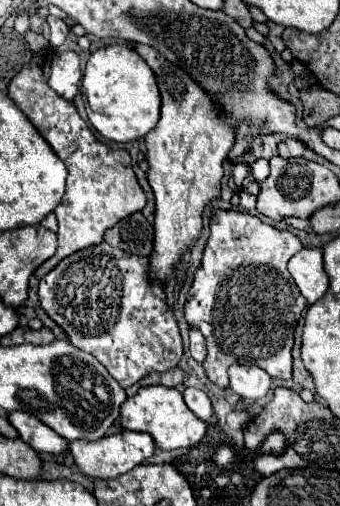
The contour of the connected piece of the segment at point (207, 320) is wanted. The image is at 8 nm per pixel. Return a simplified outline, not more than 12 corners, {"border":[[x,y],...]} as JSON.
{"border":[[213,210],[185,302],[203,368],[291,378],[301,240]]}

